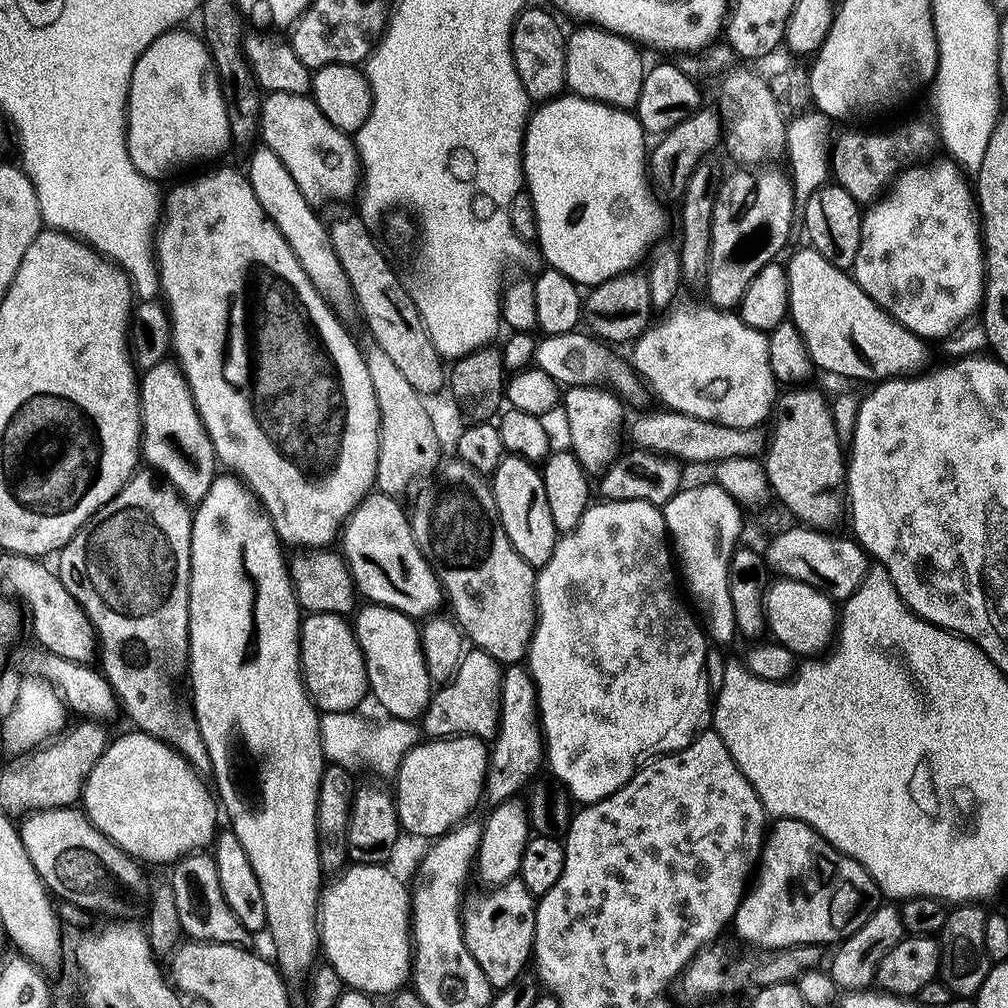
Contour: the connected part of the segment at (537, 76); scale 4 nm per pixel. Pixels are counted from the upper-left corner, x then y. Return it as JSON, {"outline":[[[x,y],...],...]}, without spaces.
{"outline":[[[525,7],[512,24],[512,57],[518,78],[529,101],[547,102],[556,99],[566,88],[566,36],[560,33],[553,13],[547,7]]]}

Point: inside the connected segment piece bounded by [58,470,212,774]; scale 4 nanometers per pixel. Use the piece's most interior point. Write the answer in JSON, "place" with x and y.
{"place":[129,567]}

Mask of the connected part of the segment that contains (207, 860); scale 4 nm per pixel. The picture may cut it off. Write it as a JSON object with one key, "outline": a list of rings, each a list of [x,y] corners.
{"outline":[[[207,851],[190,852],[181,856],[171,865],[170,883],[174,890],[174,906],[178,906],[181,933],[189,941],[206,944],[239,944],[247,945],[250,933],[230,910],[226,894],[222,894],[222,882],[218,882],[218,870],[215,859]]]}

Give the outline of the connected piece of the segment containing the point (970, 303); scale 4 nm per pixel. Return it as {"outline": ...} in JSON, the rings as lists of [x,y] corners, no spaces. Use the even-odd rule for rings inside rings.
{"outline":[[[943,159],[905,167],[887,191],[863,209],[862,242],[858,246],[858,258],[854,258],[850,269],[857,286],[877,306],[885,308],[914,335],[929,341],[952,336],[965,323],[963,320],[967,316],[975,312],[977,315],[984,299],[986,279],[982,221],[973,185],[955,160]]]}

